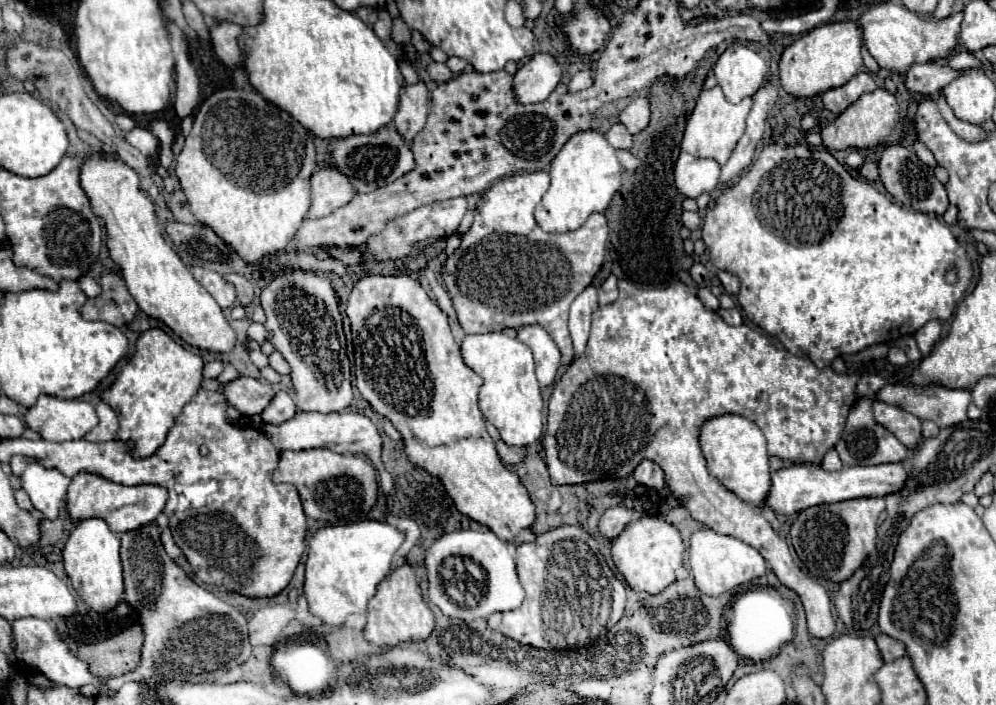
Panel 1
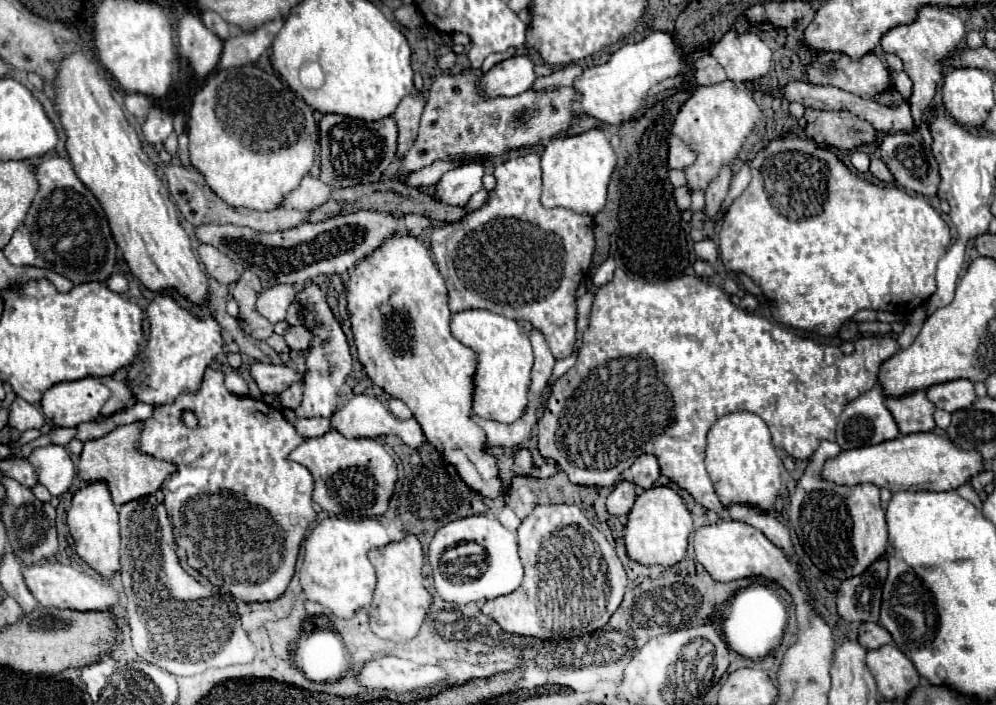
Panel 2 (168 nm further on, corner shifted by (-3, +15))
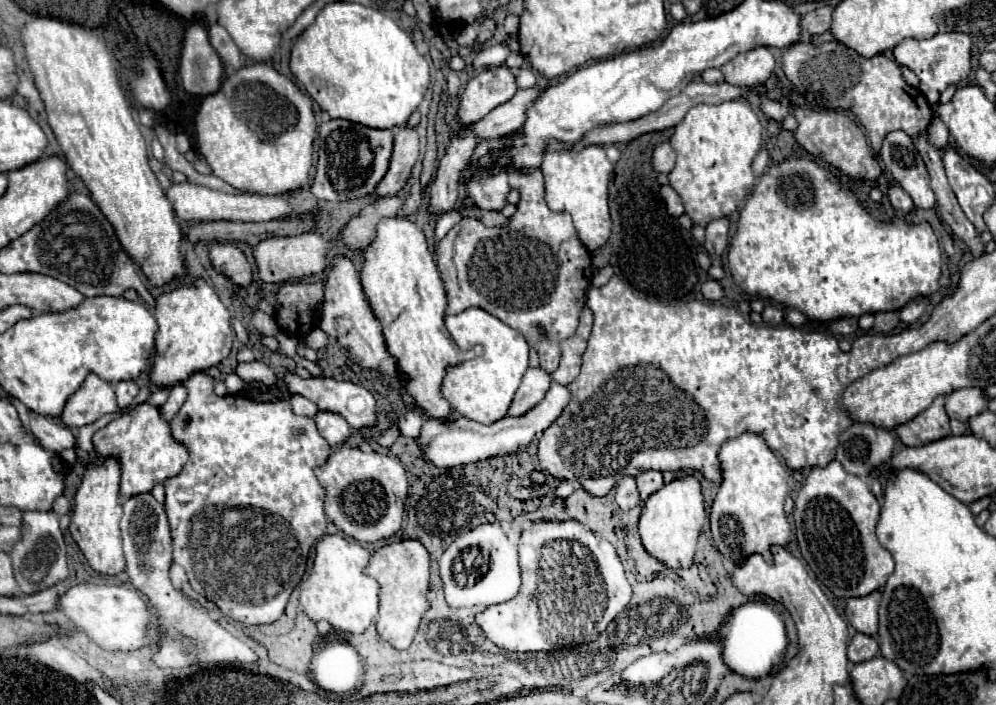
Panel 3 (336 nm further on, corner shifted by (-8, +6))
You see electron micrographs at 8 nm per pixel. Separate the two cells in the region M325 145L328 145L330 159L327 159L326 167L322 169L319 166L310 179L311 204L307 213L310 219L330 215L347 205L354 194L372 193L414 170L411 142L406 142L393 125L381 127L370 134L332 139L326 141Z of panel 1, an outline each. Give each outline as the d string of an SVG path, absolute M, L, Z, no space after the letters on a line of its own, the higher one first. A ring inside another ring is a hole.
M393 125L381 127L370 134L332 139L326 141L325 145L328 145L328 153L330 153L330 159L327 159L327 162L349 179L355 194L372 193L390 185L408 171L414 170L411 142L406 142Z
M328 162L324 169L319 166L310 179L311 204L307 218L330 215L354 197L355 191L349 179Z

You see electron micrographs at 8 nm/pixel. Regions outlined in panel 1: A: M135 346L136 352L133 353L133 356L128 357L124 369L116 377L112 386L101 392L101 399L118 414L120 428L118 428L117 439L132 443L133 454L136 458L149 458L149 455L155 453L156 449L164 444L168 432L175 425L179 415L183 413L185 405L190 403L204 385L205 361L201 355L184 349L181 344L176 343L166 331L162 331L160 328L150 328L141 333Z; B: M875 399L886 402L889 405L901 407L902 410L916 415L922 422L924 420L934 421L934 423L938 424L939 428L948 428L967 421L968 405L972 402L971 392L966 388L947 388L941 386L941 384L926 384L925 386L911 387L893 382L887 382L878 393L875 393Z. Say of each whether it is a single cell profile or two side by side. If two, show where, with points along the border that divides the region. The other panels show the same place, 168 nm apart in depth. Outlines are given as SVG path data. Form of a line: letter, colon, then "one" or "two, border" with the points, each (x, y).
A: one
B: one

